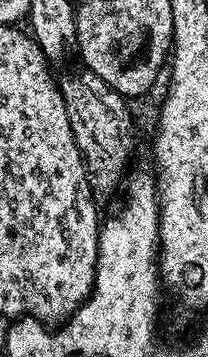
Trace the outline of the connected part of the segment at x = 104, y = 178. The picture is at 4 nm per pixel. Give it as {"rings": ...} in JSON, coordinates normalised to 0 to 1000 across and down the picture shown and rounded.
{"rings":[[[404,188],[389,196],[389,204],[346,204],[332,216],[293,213],[279,227],[317,289],[317,322],[337,333],[337,367],[356,367],[356,401],[404,440],[447,532],[558,529],[572,518],[582,527],[620,482],[615,459],[654,429],[654,350],[615,308],[620,286],[548,255],[529,232],[471,221],[438,193]]]}

